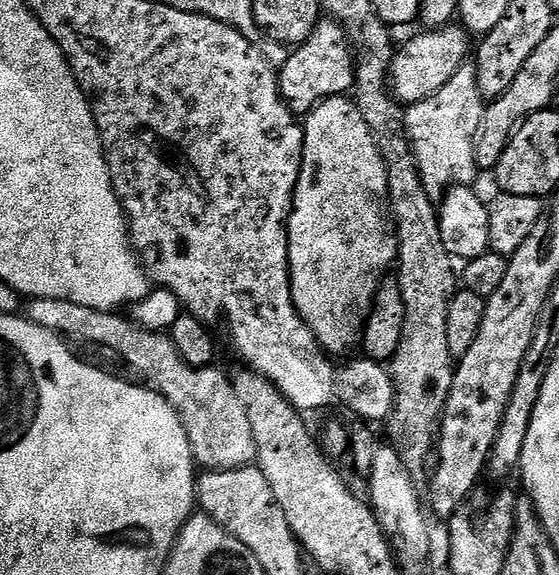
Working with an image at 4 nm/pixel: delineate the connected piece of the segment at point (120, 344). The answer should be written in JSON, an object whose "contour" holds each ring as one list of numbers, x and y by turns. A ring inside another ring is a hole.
{"contour":[[31,299,26,304,25,315,31,322,41,325,41,329,49,329,57,336,68,340,84,339,87,343,116,351,140,375,140,380,164,395,169,405,173,405,179,413,200,468,205,469,208,463,222,468,225,461,233,467,255,463,253,429,249,425,245,405,241,405,237,397,234,382,215,371,214,366,191,367,181,357,177,345,173,345,170,334,141,327,128,316,127,320,123,313,89,309,89,305,73,305,73,301],[199,439,203,439,203,443,211,439,211,443,217,443,217,446,199,447]]}

